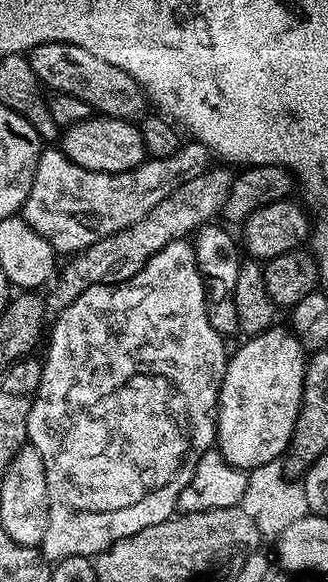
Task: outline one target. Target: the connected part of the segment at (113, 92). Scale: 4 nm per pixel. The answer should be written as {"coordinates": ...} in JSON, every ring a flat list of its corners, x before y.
{"coordinates":[[46,42,34,46,29,51,31,67,37,72,40,82,48,91,57,94,77,96,77,100,85,100,92,111,109,118,134,119,134,114,142,115,145,95,143,89,129,76,129,72,121,72,113,64,105,64,105,60,93,56,93,52,85,52,85,48,77,48,72,42]]}

